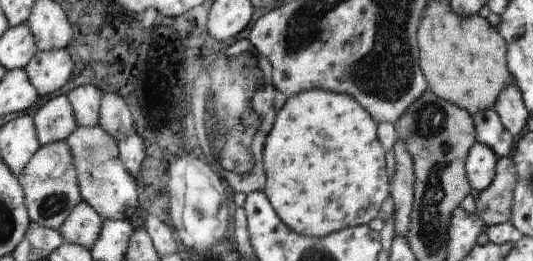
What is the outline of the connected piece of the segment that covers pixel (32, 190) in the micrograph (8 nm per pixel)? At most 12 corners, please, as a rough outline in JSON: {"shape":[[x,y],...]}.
{"shape":[[66,140],[17,178],[32,223],[59,230],[83,201]]}

